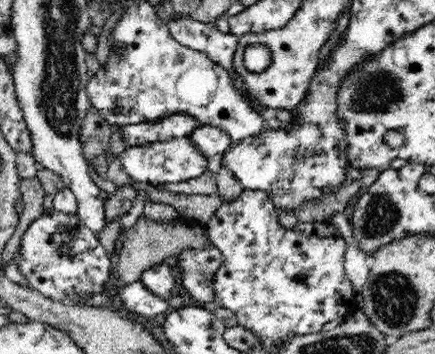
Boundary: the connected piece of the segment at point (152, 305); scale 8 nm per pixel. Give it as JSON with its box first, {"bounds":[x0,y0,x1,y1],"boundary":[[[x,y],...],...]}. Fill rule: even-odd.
{"bounds":[121,281,171,320],"boundary":[[[140,281],[124,286],[121,291],[121,300],[126,309],[129,309],[130,313],[135,313],[141,320],[165,315],[171,310],[168,301],[146,289]]]}

